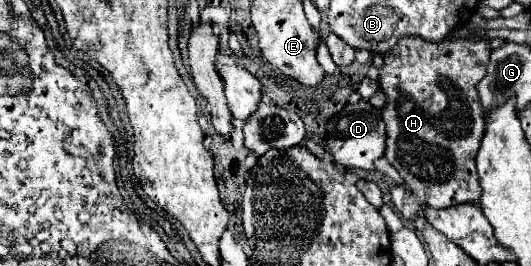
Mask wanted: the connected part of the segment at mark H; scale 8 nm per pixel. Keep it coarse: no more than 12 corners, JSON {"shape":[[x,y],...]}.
{"shape":[[485,30],[383,58],[385,158],[431,208],[479,202]]}

